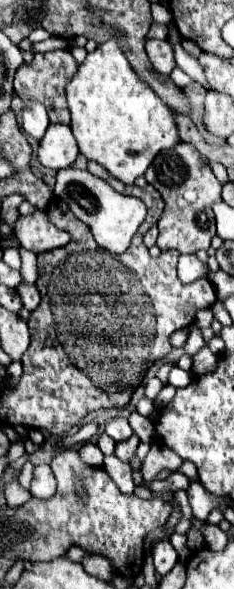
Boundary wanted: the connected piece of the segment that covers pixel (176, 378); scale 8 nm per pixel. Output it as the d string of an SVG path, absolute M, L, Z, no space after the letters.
M172 366L168 376L168 383L176 388L184 388L192 382L192 374L188 371L178 368L178 366Z

